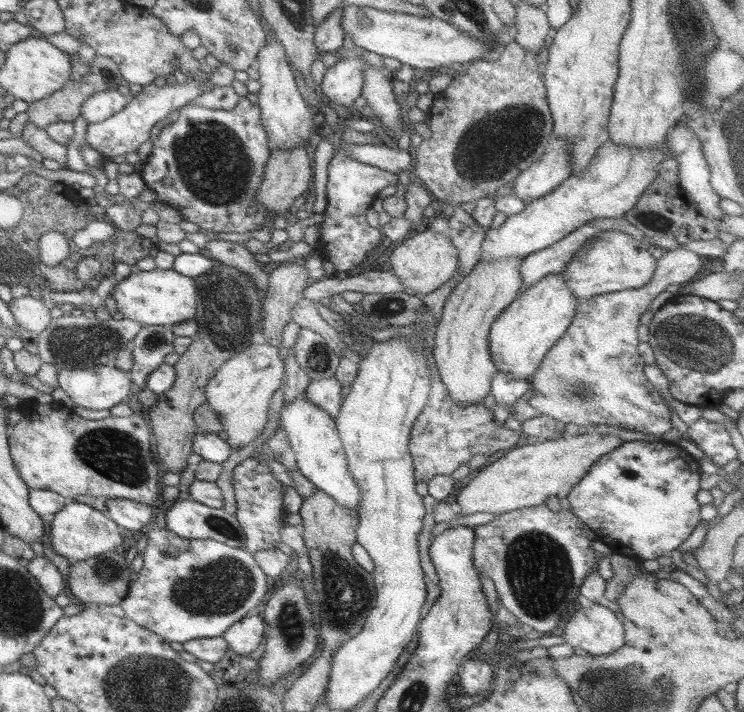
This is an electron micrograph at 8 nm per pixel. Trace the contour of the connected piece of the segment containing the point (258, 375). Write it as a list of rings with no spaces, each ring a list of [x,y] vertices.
[[[266,343],[250,346],[229,358],[206,383],[206,403],[220,418],[226,432],[226,442],[234,451],[244,453],[244,447],[262,434],[268,422],[270,398],[282,386],[285,375],[285,364],[279,349]]]

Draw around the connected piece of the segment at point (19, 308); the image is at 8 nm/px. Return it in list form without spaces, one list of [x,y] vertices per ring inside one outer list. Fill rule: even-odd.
[[[30,295],[12,300],[9,310],[18,326],[30,333],[40,333],[50,324],[52,316],[41,300]]]

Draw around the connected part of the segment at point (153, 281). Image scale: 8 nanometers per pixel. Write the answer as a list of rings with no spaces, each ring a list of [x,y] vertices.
[[[156,268],[120,278],[111,296],[115,301],[116,311],[126,320],[140,322],[144,327],[172,326],[196,317],[197,291],[198,288],[192,278],[182,276],[172,269]]]

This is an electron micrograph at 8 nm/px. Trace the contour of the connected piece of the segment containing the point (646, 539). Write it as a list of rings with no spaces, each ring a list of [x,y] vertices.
[[[624,441],[618,448],[600,457],[586,475],[567,495],[570,510],[598,539],[606,544],[612,554],[625,555],[639,563],[670,555],[678,549],[699,525],[700,504],[697,494],[701,468],[699,461],[678,444],[667,442]]]

